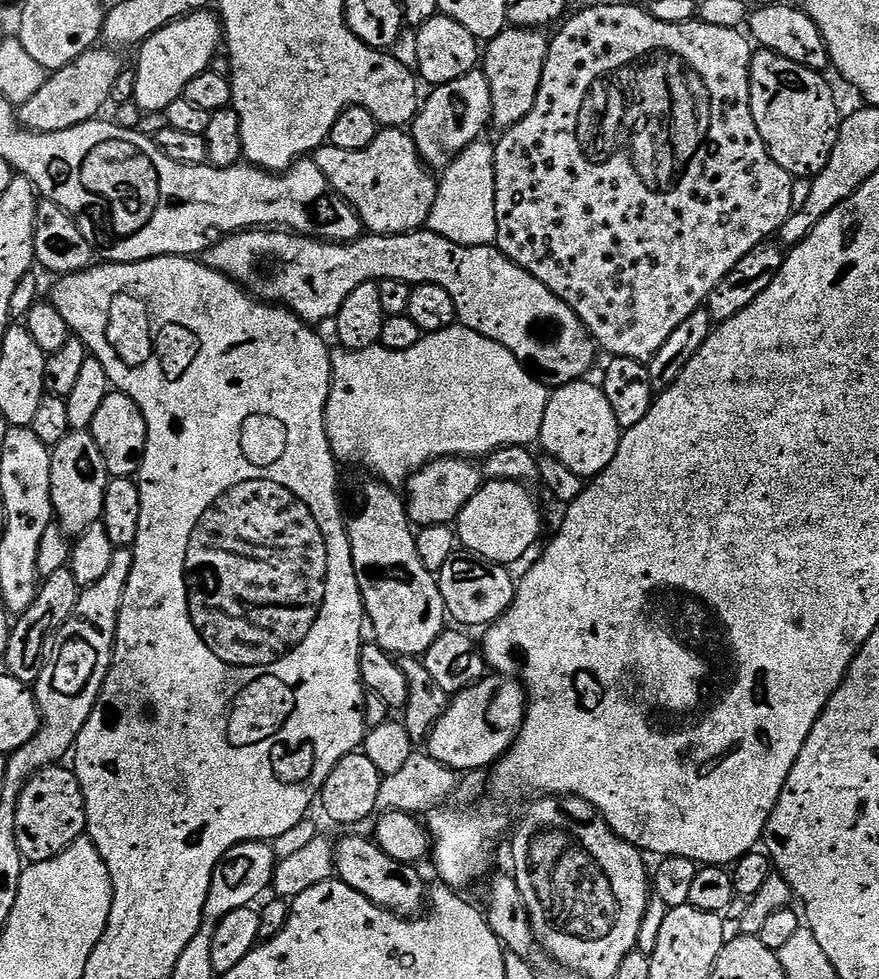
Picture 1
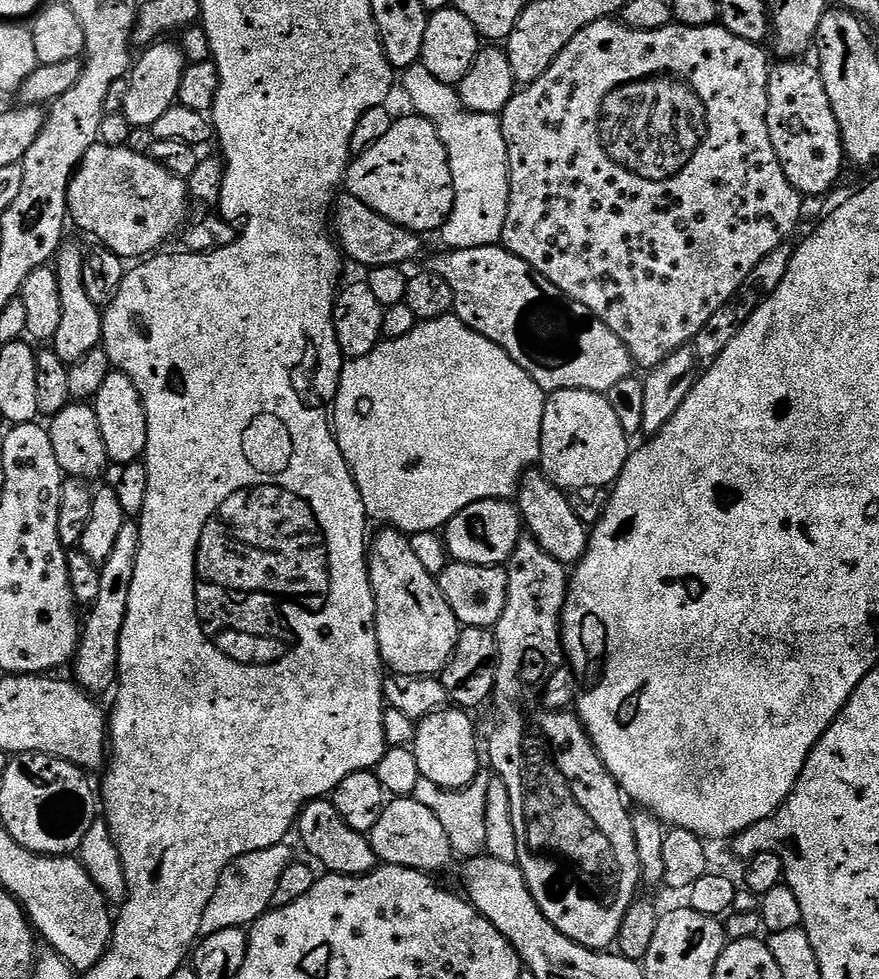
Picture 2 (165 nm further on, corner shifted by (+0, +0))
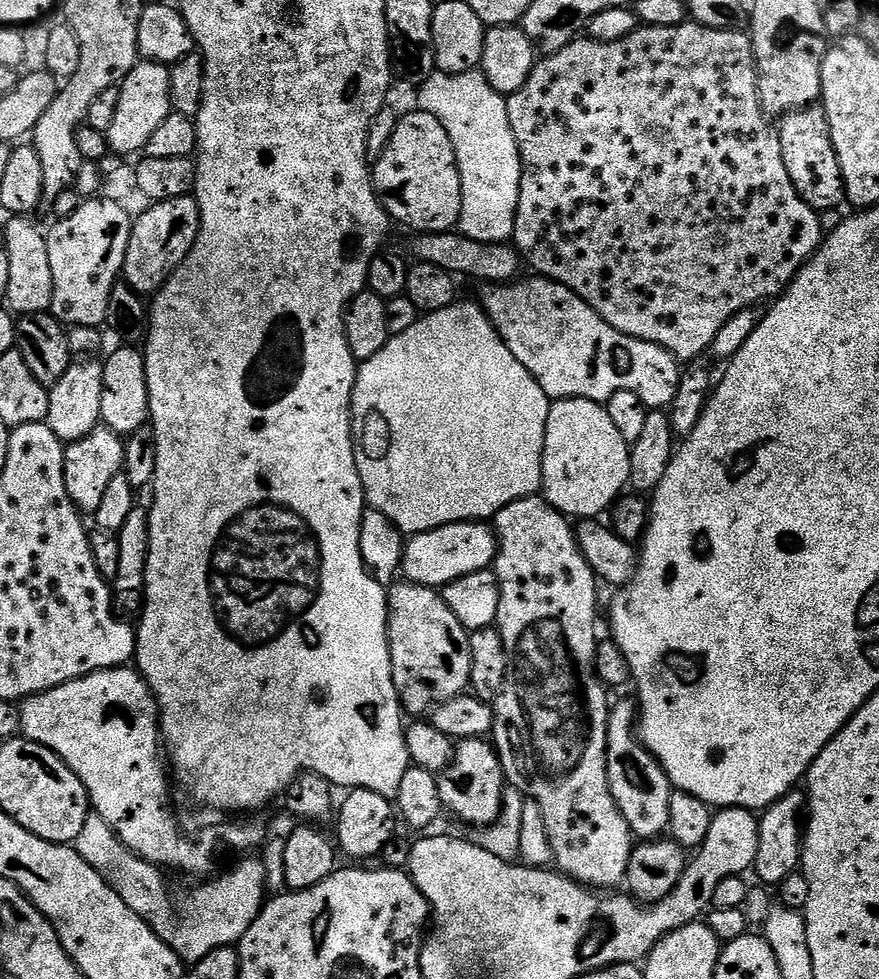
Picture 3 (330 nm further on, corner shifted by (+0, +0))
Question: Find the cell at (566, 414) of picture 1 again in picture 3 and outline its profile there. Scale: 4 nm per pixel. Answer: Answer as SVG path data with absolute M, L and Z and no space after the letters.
M574 398L555 401L549 407L546 418L544 457L542 458L542 474L544 475L542 495L548 503L554 505L569 518L603 517L603 512L607 513L629 487L628 479L631 473L630 446L622 438L622 434L618 434L618 429L614 427L614 422L610 419L608 409L603 403Z

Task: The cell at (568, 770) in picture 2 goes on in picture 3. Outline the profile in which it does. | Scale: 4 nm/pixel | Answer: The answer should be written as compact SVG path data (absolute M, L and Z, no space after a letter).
M543 495L527 496L518 502L510 502L510 506L506 506L495 516L494 531L498 541L494 571L496 580L500 583L500 601L498 602L495 627L500 633L504 649L508 655L508 673L504 679L504 688L500 691L500 697L494 701L490 740L496 753L500 755L505 781L511 787L517 788L527 799L538 802L538 810L542 810L542 818L546 822L546 834L550 834L550 846L552 847L552 859L555 867L563 875L570 877L571 880L577 880L578 883L593 890L612 890L615 889L612 888L615 884L618 886L624 884L624 876L628 872L628 863L632 857L634 837L630 826L627 825L626 819L622 816L622 812L611 796L610 782L608 781L609 689L600 679L596 670L596 657L598 655L598 647L596 648L596 584L598 585L598 577L592 573L592 568L580 552L576 533L569 517L548 503Z

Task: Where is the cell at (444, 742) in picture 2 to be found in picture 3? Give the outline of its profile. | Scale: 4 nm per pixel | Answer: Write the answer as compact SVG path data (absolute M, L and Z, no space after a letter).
M487 739L459 741L451 766L439 773L438 779L440 803L458 819L475 826L487 826L499 821L504 810L506 781L500 755Z

